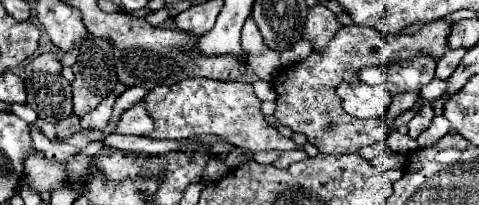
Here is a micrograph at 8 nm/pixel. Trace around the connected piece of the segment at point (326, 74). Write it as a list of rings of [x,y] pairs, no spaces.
[[[432,22],[418,30],[416,34],[384,34],[376,28],[364,26],[344,26],[332,42],[326,46],[324,56],[312,52],[306,60],[286,68],[274,80],[276,90],[276,118],[280,124],[290,126],[294,132],[302,132],[310,144],[314,144],[324,154],[352,154],[364,146],[382,142],[388,128],[382,120],[360,120],[346,114],[340,106],[334,88],[342,82],[358,82],[354,70],[362,66],[380,66],[396,60],[408,60],[412,52],[424,52],[434,58],[442,58],[446,52],[446,36],[450,32],[450,22]]]

